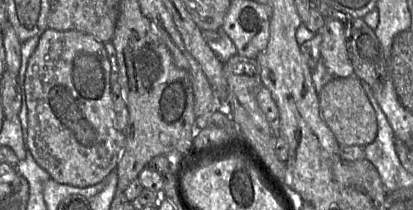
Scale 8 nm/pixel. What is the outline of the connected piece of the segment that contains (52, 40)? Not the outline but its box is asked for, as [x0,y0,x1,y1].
[23,29,125,187]

